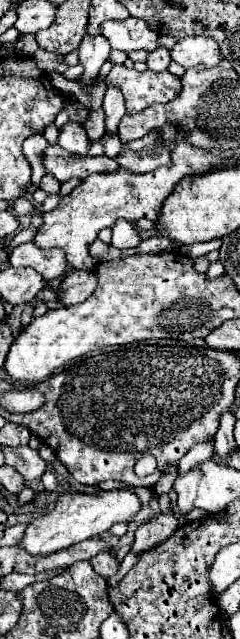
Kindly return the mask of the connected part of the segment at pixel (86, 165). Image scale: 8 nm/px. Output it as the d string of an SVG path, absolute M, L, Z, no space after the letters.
M47 145L43 151L43 167L57 181L65 183L69 179L85 179L93 173L111 173L119 169L115 159L109 157L79 157L75 153L67 153L61 145Z

